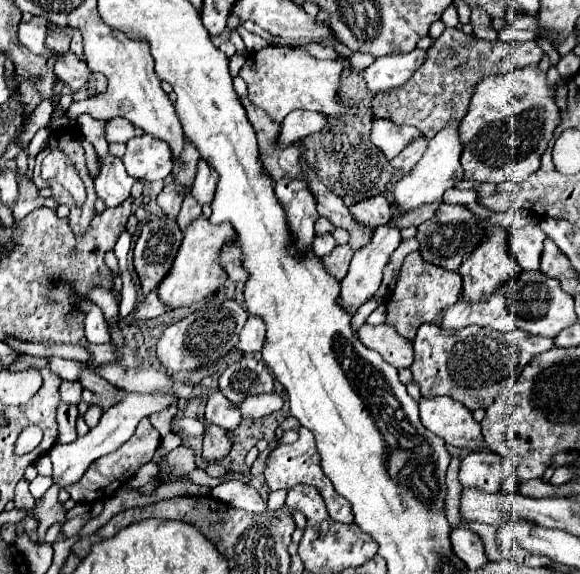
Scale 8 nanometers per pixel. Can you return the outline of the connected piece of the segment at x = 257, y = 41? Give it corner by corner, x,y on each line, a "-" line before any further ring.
238,26
238,34
244,38
244,44
246,44
248,52
256,52
256,50
260,50
260,48
268,46
268,42
266,42
266,40
262,40
260,36
256,36
256,34
248,32
248,30
244,30
244,26

